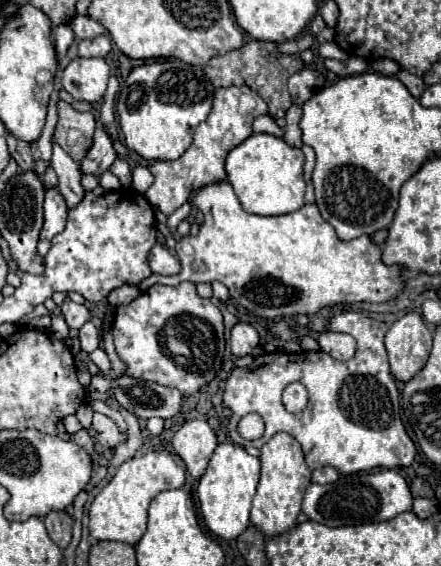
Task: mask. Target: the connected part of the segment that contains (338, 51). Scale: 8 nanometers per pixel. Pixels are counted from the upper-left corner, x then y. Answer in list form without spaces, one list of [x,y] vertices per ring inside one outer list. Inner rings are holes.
[[[335,42],[323,43],[318,47],[318,53],[325,59],[337,59],[345,61],[349,55],[343,51]]]

